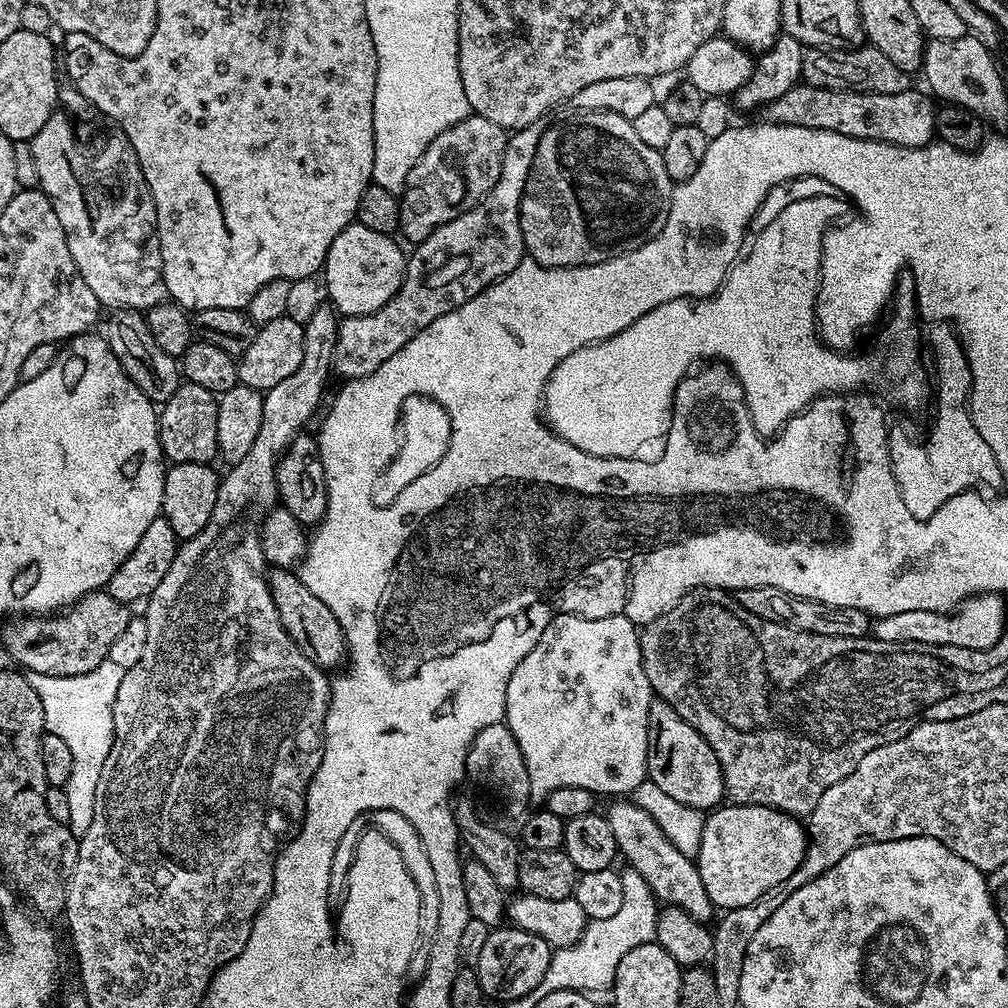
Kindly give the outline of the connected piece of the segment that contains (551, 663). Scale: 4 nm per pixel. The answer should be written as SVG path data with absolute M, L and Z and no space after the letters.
M556 616L542 630L542 638L518 662L514 674L510 674L510 682L506 686L506 706L504 707L504 720L508 729L514 734L526 762L526 770L530 778L531 799L540 802L547 801L554 790L562 790L562 786L582 786L582 790L590 790L601 797L620 798L625 794L635 793L636 788L648 775L648 707L654 698L650 682L646 678L646 670L642 662L640 649L640 634L637 625L624 616L611 616L610 618L582 618L581 616Z

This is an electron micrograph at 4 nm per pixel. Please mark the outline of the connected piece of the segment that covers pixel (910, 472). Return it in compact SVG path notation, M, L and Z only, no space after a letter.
M932 322L926 328L926 348L932 351L930 368L934 373L934 404L936 400L936 417L930 420L932 440L923 444L917 429L913 426L896 428L892 432L892 460L896 460L896 476L900 476L900 488L904 488L904 500L908 500L908 508L912 508L914 518L928 520L950 498L959 492L979 489L979 484L989 484L990 487L1001 487L1000 467L994 458L994 450L986 446L986 438L978 434L968 410L968 397L972 395L972 371L964 353L964 343L956 333L955 327L948 322Z

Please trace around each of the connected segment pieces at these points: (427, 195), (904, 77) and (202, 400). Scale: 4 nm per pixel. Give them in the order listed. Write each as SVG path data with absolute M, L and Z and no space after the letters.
M475 114L438 134L426 154L418 158L414 170L410 170L404 191L399 193L399 235L404 235L409 245L421 244L438 226L473 208L498 182L508 137L509 133L498 122Z
M874 47L859 48L808 48L802 58L800 79L810 86L846 90L847 92L873 92L898 94L909 91L909 73L903 72Z
M182 382L178 390L159 409L160 445L165 461L172 464L212 464L217 459L218 444L217 393L197 384Z

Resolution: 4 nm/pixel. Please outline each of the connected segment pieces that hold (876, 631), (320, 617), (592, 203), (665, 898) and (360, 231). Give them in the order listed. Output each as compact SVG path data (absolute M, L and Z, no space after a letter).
M982 592L978 596L970 596L955 610L941 614L926 610L906 610L902 614L881 616L871 625L870 632L875 639L882 642L914 642L915 644L945 644L946 646L962 646L970 650L986 650L998 642L998 638L1006 631L1004 624L1005 597L995 592Z
M272 568L267 573L266 579L270 586L270 594L274 598L274 606L278 610L278 618L286 634L290 634L290 638L298 646L298 650L302 650L306 658L310 658L325 670L336 667L339 669L346 660L346 645L344 631L338 626L338 620L334 618L330 606L326 606L322 598L314 595L295 571Z
M584 110L579 114L572 114L569 120L560 120L557 124L548 124L538 142L538 150L534 154L534 162L530 170L530 178L526 182L526 190L522 194L520 203L520 225L522 226L522 238L524 239L524 251L533 260L537 260L547 268L577 268L587 264L606 262L615 256L621 256L623 252L634 250L657 236L666 226L666 218L672 201L674 182L666 174L663 155L657 149L646 146L646 142L638 139L632 121L611 110Z
M620 798L609 804L612 805L609 806L608 812L606 811L606 819L610 830L614 832L617 853L625 860L623 863L642 874L661 905L686 910L686 914L696 920L711 921L714 905L706 894L706 886L702 886L702 878L698 874L693 857L680 853L666 834L662 834L650 814L646 814L646 810L642 810L631 799Z
M353 222L344 227L334 242L330 242L330 250L324 259L322 280L326 285L327 299L333 300L331 303L341 317L370 314L394 298L404 281L406 263L406 252L394 241L392 236L378 234L378 230L370 230Z

